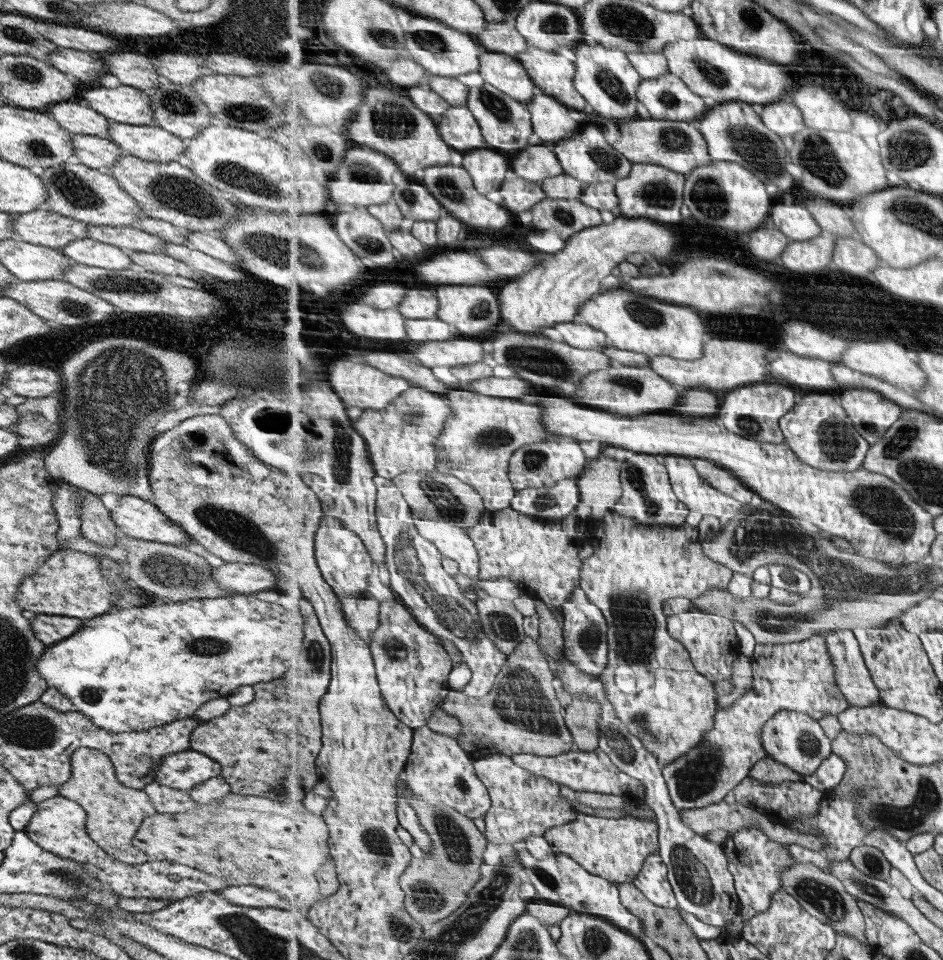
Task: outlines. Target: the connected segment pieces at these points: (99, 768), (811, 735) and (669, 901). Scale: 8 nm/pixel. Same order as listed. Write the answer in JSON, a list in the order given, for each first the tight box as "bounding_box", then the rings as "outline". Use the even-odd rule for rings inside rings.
[{"bounding_box":[58,747,156,865],"outline":[[[83,747],[74,750],[70,756],[69,778],[58,786],[58,795],[76,802],[85,811],[86,835],[109,856],[129,865],[148,860],[144,852],[131,845],[131,839],[140,822],[156,809],[142,790],[127,788],[116,779],[105,754]]]},{"bounding_box":[762,710,834,776],"outline":[[[789,710],[777,712],[769,722],[765,723],[762,732],[764,749],[768,756],[781,764],[789,765],[798,773],[809,776],[813,774],[834,752],[832,751],[832,737],[829,737],[820,725],[820,721],[805,713]]]},{"bounding_box":[634,853,679,909],"outline":[[[653,853],[645,861],[644,867],[634,883],[657,906],[677,909],[679,901],[676,897],[676,891],[668,879],[668,871],[668,865],[660,853]]]}]

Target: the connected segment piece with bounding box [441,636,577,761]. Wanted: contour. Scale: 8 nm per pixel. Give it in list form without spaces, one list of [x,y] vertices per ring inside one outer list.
[[[526,636],[524,643],[508,655],[507,663],[501,667],[492,691],[485,698],[471,698],[463,691],[452,691],[441,706],[447,714],[457,717],[462,722],[462,734],[457,740],[468,752],[473,761],[484,759],[489,755],[530,754],[535,756],[559,756],[576,750],[576,740],[566,723],[566,708],[557,700],[555,687],[558,681],[555,678],[548,656],[541,649],[539,642],[531,636]]]

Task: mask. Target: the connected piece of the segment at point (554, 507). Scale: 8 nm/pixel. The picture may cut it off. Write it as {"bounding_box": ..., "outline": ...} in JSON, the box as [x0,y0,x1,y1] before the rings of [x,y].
{"bounding_box":[511,478,582,521],"outline":[[[578,478],[560,480],[553,487],[526,488],[516,491],[511,507],[521,514],[540,520],[560,521],[582,501]]]}

